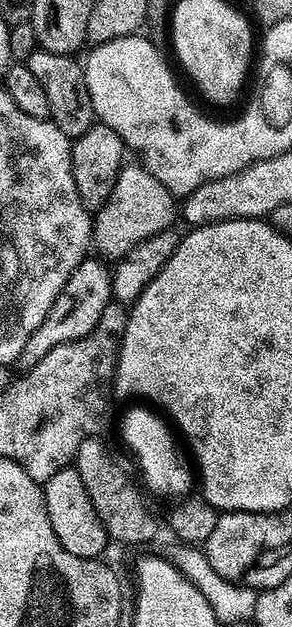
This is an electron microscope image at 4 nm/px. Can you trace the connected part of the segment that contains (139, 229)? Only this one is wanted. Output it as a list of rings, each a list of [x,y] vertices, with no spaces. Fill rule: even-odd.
[[[124,165],[123,171],[117,176],[117,184],[113,184],[113,192],[109,192],[109,200],[105,200],[105,204],[100,210],[94,211],[91,237],[94,249],[99,249],[97,254],[100,259],[118,260],[124,258],[134,246],[141,244],[141,240],[145,240],[162,230],[172,229],[173,223],[171,221],[177,218],[176,195],[170,194],[165,188],[165,184],[158,182],[143,165],[134,165]]]

